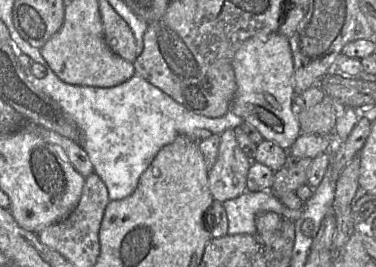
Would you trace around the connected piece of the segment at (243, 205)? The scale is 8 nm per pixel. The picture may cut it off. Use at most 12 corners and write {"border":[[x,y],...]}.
{"border":[[270,190],[226,200],[228,234],[256,234],[255,218],[274,212],[296,222]]}

